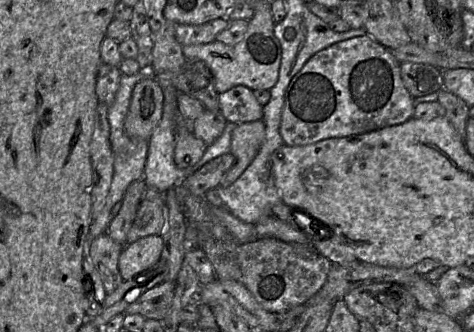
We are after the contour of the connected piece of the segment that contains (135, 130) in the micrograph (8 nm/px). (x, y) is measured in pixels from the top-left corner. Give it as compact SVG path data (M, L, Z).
M148 77L133 88L124 120L125 133L133 138L149 140L163 113L163 91L157 80Z

